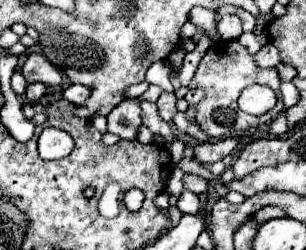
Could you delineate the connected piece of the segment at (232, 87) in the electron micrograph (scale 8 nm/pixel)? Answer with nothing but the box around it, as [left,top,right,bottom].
[189,41,285,139]

